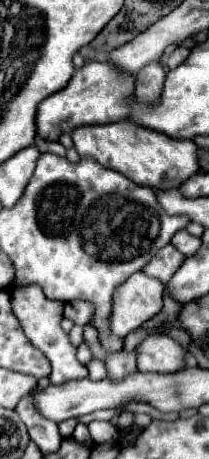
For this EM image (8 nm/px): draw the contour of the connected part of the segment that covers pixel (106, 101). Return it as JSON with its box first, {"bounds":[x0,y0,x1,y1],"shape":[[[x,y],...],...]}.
{"bounds":[36,62,134,142],"shape":[[[88,62],[78,68],[66,88],[50,94],[38,104],[36,134],[44,140],[58,142],[60,134],[76,126],[110,124],[128,118],[128,102],[134,94],[134,76],[128,76],[106,62]]]}

